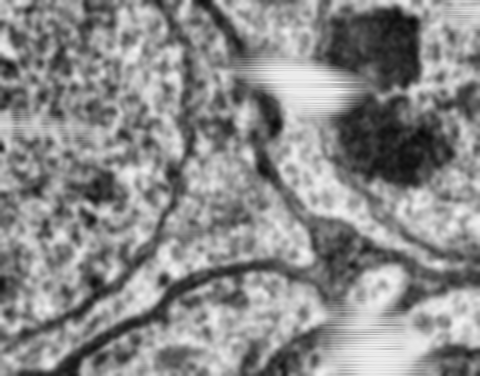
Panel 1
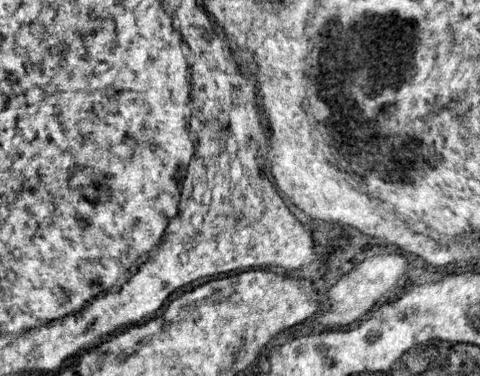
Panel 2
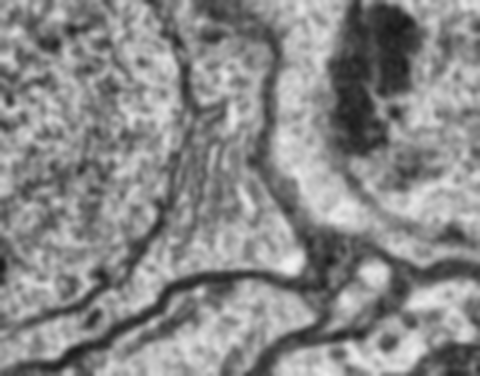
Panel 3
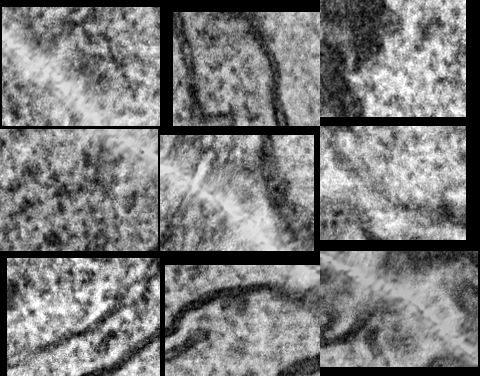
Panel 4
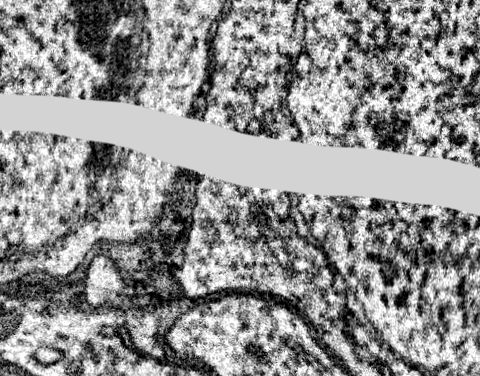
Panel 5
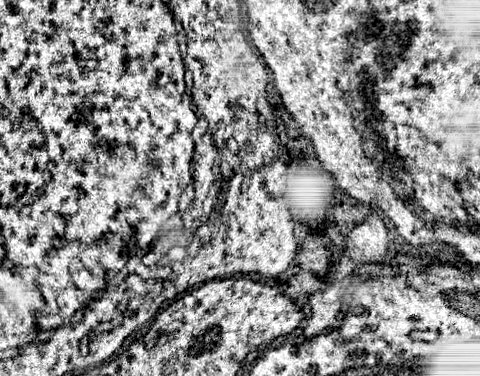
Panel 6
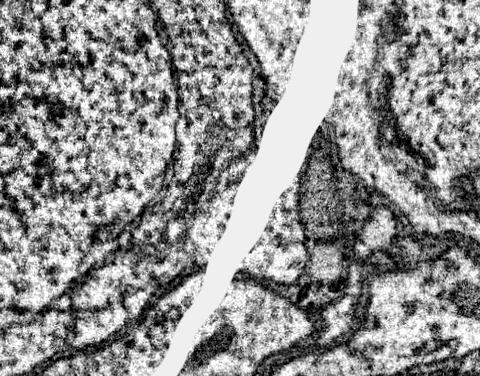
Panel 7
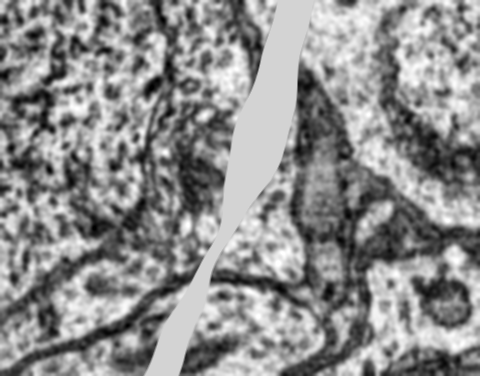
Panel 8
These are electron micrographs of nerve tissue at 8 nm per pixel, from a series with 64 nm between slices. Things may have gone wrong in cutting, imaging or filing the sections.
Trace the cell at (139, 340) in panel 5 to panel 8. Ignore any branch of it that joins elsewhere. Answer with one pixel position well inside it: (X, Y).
(343, 322)

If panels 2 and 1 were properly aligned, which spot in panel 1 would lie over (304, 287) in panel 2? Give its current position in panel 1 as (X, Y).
(312, 292)

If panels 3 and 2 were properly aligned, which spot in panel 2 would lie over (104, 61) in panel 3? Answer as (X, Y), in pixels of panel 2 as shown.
(112, 63)

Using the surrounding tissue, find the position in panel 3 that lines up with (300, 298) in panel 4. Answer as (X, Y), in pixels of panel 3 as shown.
(283, 285)

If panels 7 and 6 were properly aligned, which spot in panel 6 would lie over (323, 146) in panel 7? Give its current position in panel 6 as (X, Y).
(304, 137)

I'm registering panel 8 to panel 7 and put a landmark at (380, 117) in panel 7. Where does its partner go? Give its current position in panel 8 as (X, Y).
(386, 117)

